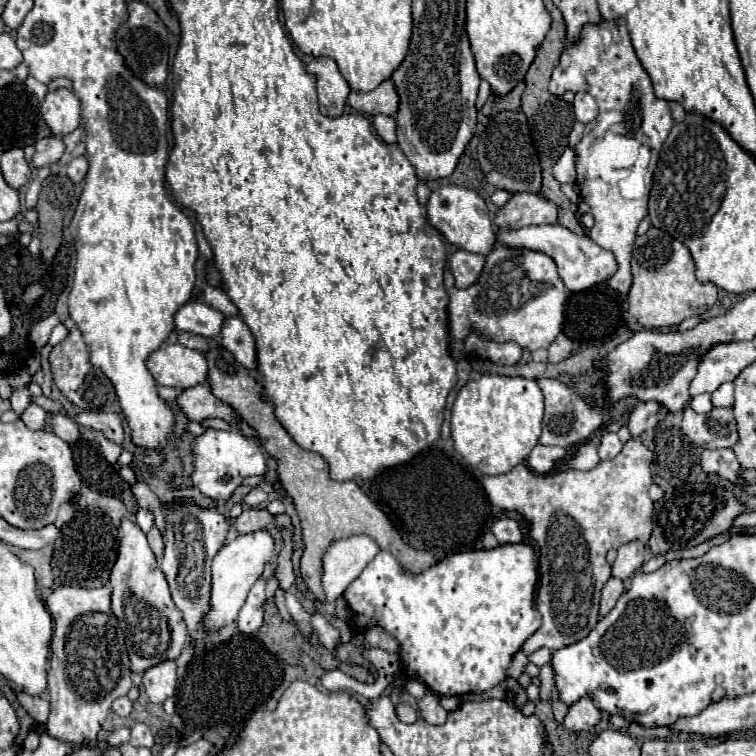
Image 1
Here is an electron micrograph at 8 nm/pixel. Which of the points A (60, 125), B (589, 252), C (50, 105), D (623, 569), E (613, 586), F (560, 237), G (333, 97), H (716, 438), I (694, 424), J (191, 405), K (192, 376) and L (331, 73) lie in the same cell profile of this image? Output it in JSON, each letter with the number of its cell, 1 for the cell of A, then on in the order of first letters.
{"A":1,"B":2,"C":1,"D":3,"E":4,"F":2,"G":5,"H":6,"I":6,"J":7,"K":8,"L":5}

